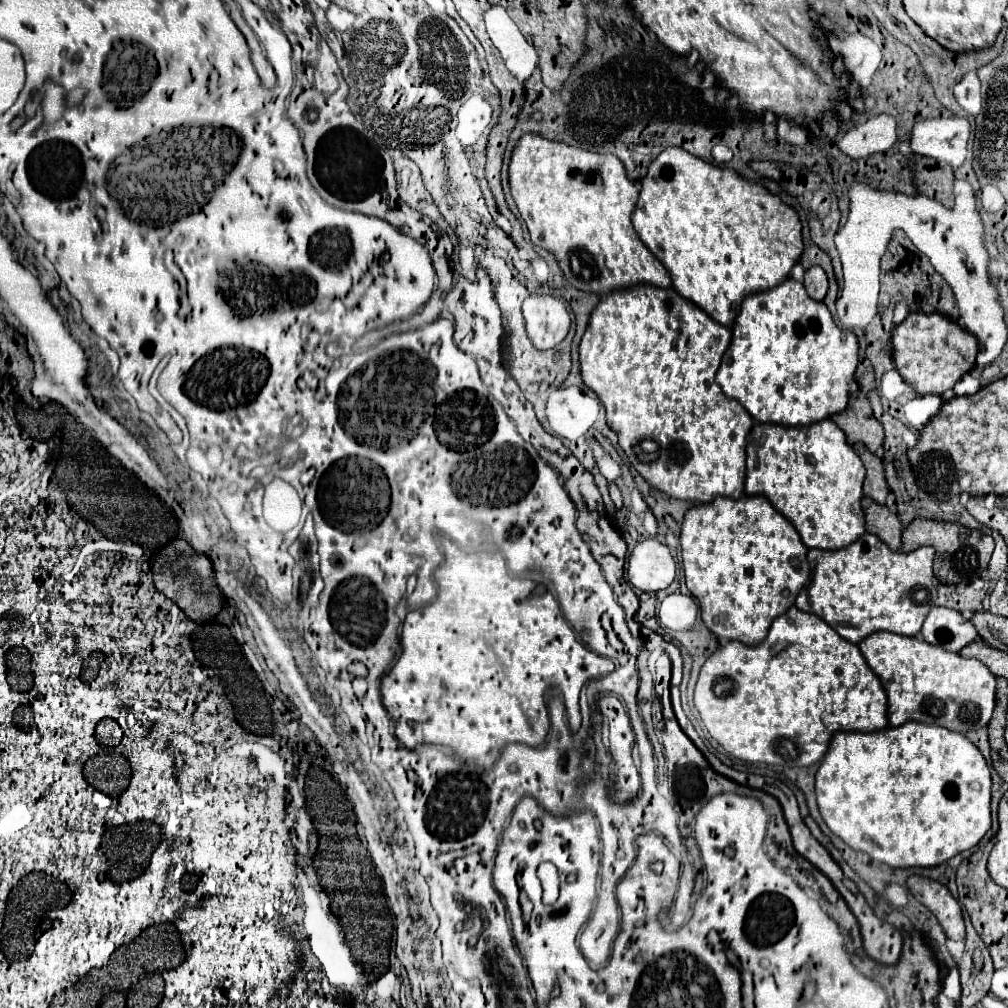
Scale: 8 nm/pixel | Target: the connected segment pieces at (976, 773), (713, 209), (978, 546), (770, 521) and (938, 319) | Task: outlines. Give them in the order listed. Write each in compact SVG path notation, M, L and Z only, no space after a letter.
M905 722L903 726L885 728L885 730L877 730L877 732L837 732L829 744L829 750L827 750L819 770L817 770L815 790L817 790L819 812L825 820L825 824L829 826L829 830L835 836L839 836L843 842L847 842L853 850L867 852L873 860L879 860L893 868L931 868L931 866L943 864L949 858L973 848L991 828L991 810L989 810L991 774L989 774L987 762L985 762L983 754L979 752L979 748L973 742L969 742L963 734L951 732L941 726L929 726L929 724L921 724L921 722Z
M683 148L663 150L641 180L639 202L633 212L633 226L643 244L667 266L673 288L689 302L701 306L715 322L731 326L741 302L755 292L769 290L789 278L791 268L803 252L801 222L797 212L765 186L741 178L731 168L713 166Z
M915 518L905 530L903 530L903 552L917 550L921 546L933 546L935 552L935 578L941 584L959 584L959 582L971 582L979 578L991 560L991 552L995 548L995 542L989 534L981 534L979 530L969 530L955 522L937 522L937 520L925 520Z
M721 496L709 504L693 506L681 526L681 556L687 588L699 604L705 626L717 638L737 640L747 646L767 638L771 622L795 604L799 590L809 580L807 546L803 546L793 524L761 496L743 496L741 500Z
M911 312L893 332L895 368L917 394L943 394L945 390L951 390L963 374L971 372L977 352L977 338L941 312Z

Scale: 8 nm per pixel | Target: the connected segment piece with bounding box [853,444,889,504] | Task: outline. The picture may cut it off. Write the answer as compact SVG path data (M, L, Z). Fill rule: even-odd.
M855 444L853 448L855 448L857 456L863 460L865 468L867 468L867 478L865 478L865 484L863 484L865 496L873 498L877 504L885 504L885 498L889 494L889 486L885 482L883 462L873 452L869 452L865 446L861 446L861 444Z

